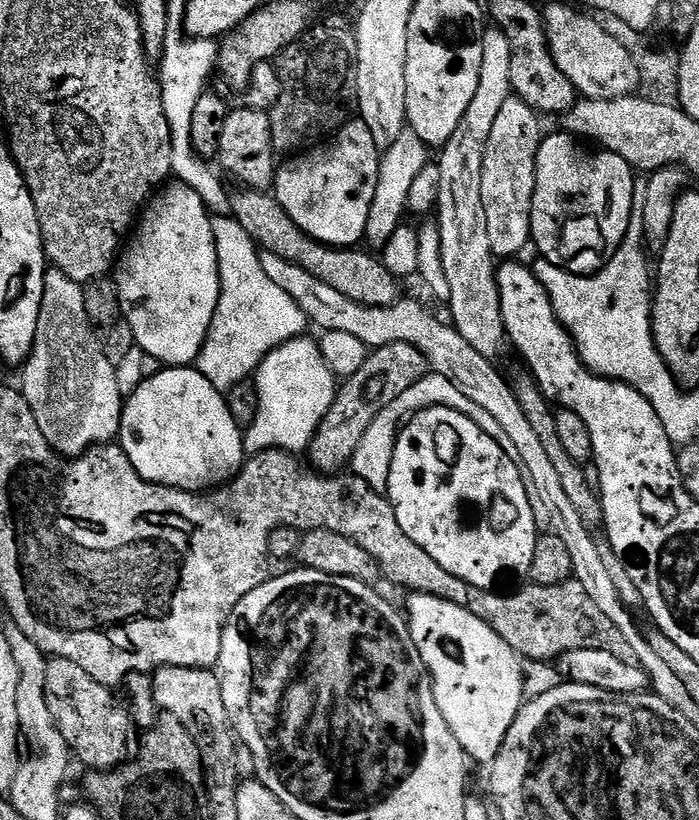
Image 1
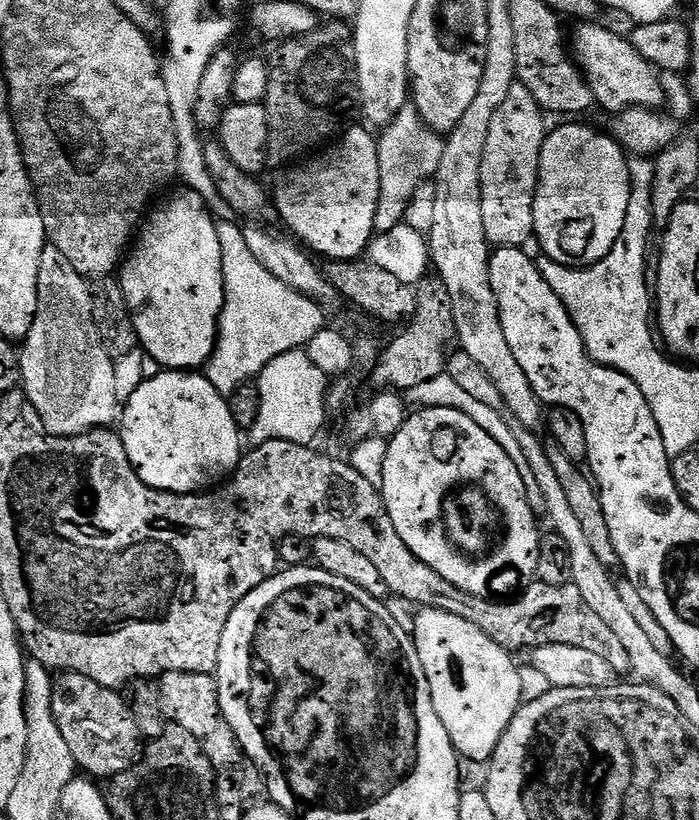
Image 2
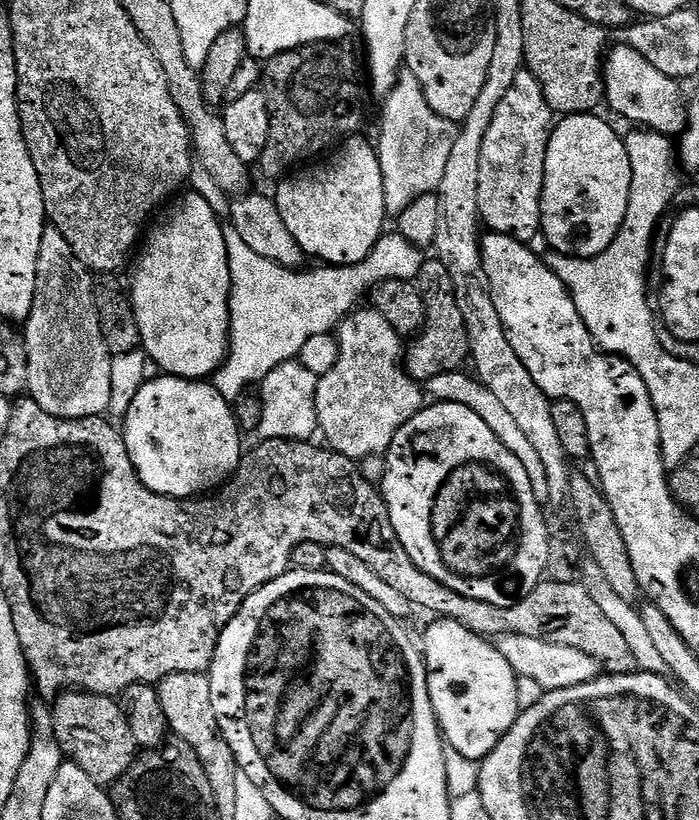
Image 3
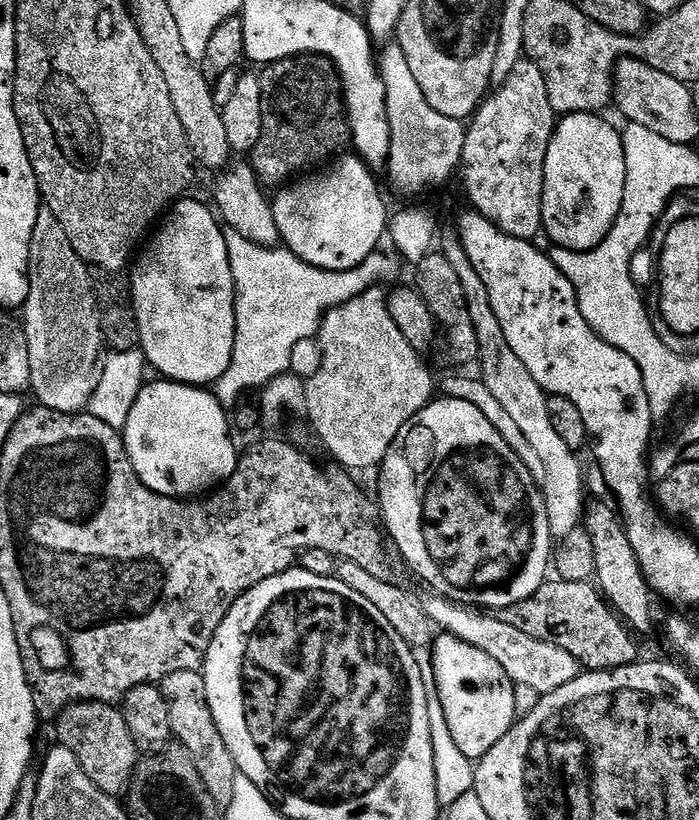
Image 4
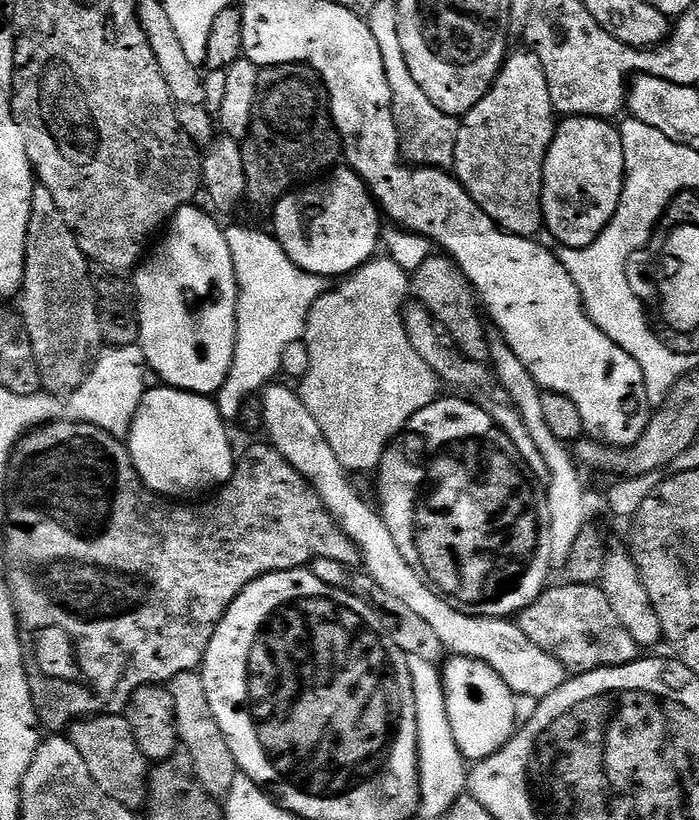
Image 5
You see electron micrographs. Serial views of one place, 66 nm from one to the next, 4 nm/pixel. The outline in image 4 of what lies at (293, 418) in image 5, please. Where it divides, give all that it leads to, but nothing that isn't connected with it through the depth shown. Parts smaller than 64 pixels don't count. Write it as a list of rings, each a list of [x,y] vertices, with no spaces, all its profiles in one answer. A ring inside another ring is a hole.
[[[435,594],[429,595],[429,597],[429,600],[424,600],[422,605],[424,613],[428,615],[428,619],[433,625],[447,635],[452,635],[468,645],[473,645],[476,649],[488,654],[490,658],[494,658],[514,684],[533,687],[534,690],[538,690],[541,695],[544,695],[561,689],[562,686],[566,686],[567,683],[581,675],[580,663],[561,647],[542,642],[540,639],[530,638],[517,627],[502,622],[499,617],[481,614],[471,607],[445,600]]]

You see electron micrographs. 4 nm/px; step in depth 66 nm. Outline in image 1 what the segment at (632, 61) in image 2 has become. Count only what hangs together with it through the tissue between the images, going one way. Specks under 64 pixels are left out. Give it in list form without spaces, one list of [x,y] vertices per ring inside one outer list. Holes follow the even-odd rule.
[[[568,4],[543,5],[544,33],[548,39],[548,49],[552,52],[558,70],[562,70],[566,78],[570,78],[570,82],[583,99],[613,100],[633,95],[640,88],[640,70],[635,65],[634,58],[623,48],[614,34],[606,34],[606,31],[598,26],[595,15],[584,12],[579,12]]]

